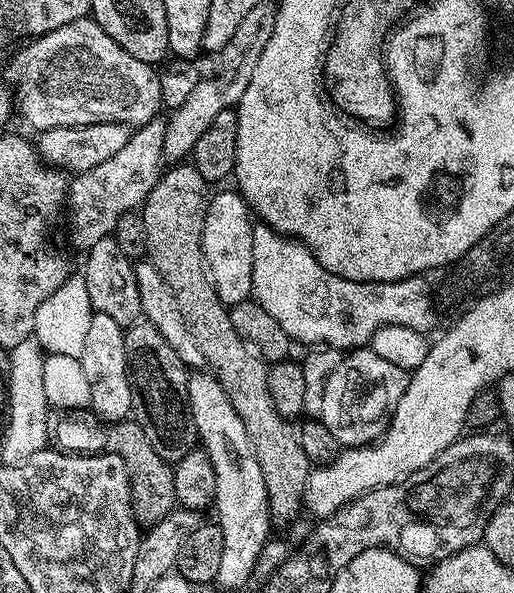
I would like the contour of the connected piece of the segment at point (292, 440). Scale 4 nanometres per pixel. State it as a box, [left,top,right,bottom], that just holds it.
[139,163,311,521]

